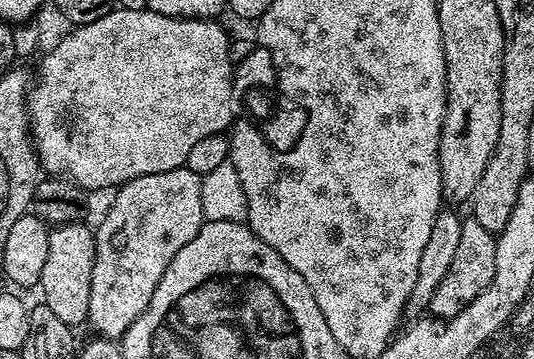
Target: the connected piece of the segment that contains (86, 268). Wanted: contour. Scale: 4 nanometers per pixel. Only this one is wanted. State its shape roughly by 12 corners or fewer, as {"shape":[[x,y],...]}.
{"shape":[[56,226],[38,289],[72,328],[89,316],[95,232]]}

